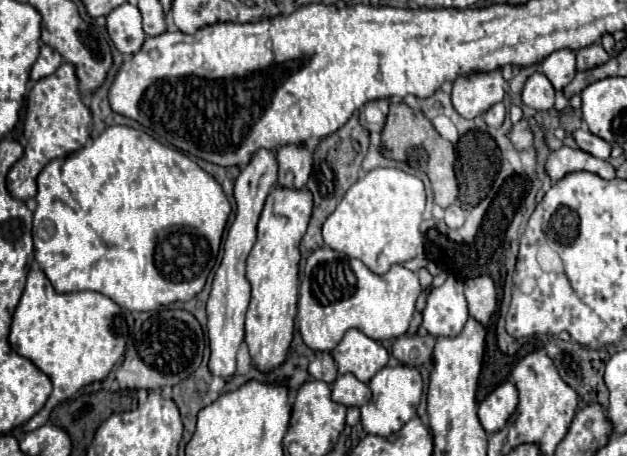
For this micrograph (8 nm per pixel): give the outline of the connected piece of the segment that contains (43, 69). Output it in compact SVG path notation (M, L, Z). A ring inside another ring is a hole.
M42 45L38 59L30 69L30 79L38 81L38 79L42 79L42 75L52 75L60 67L60 59L62 57L58 55L58 51L54 51L48 45Z

